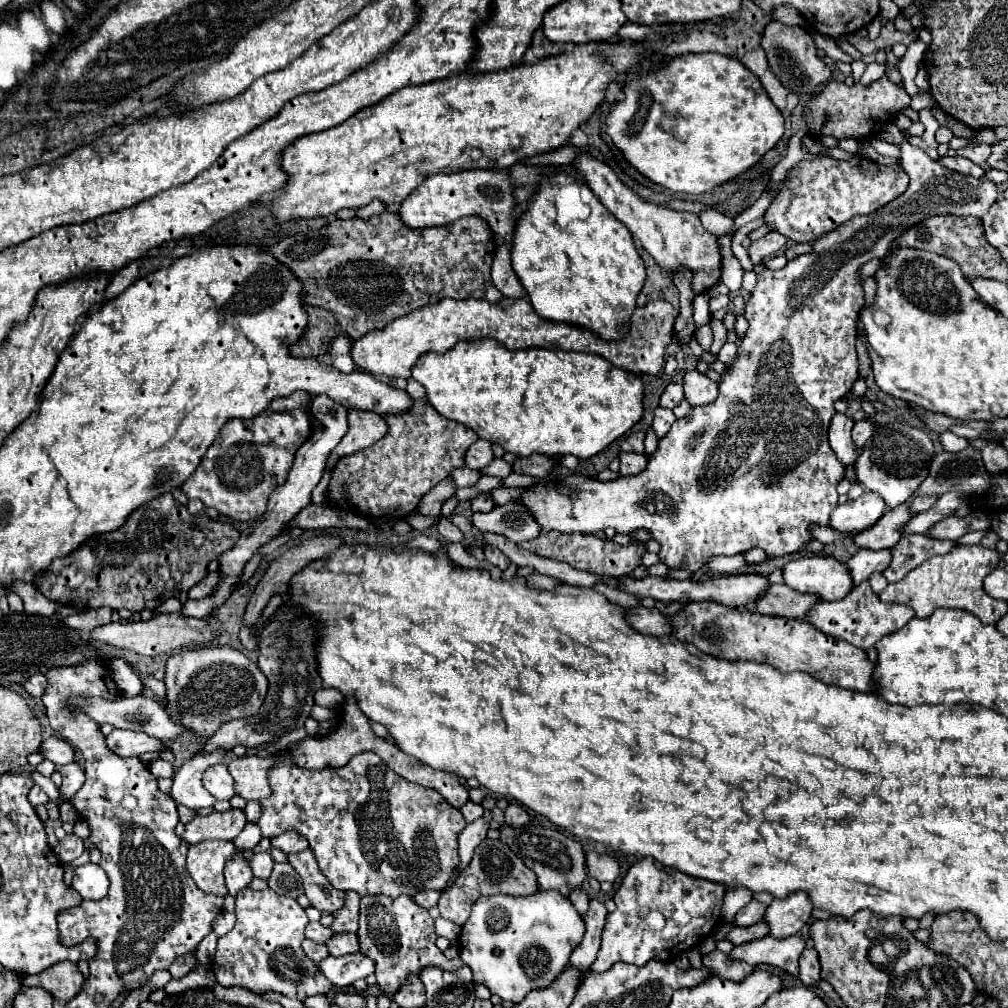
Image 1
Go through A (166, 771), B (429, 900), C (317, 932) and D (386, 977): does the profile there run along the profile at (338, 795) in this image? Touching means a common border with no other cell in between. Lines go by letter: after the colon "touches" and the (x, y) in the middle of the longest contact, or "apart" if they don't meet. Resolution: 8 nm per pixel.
A: apart
B: touches (426, 890)
C: apart
D: touches (387, 895)

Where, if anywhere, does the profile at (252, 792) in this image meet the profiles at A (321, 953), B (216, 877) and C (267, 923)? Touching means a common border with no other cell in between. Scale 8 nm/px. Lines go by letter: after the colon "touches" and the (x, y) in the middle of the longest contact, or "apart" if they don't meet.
A: apart
B: apart
C: apart

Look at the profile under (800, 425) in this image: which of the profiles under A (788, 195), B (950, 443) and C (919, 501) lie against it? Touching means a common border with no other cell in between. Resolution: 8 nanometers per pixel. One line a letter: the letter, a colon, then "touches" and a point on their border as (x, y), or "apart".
A: touches (867, 214)
B: apart
C: apart

